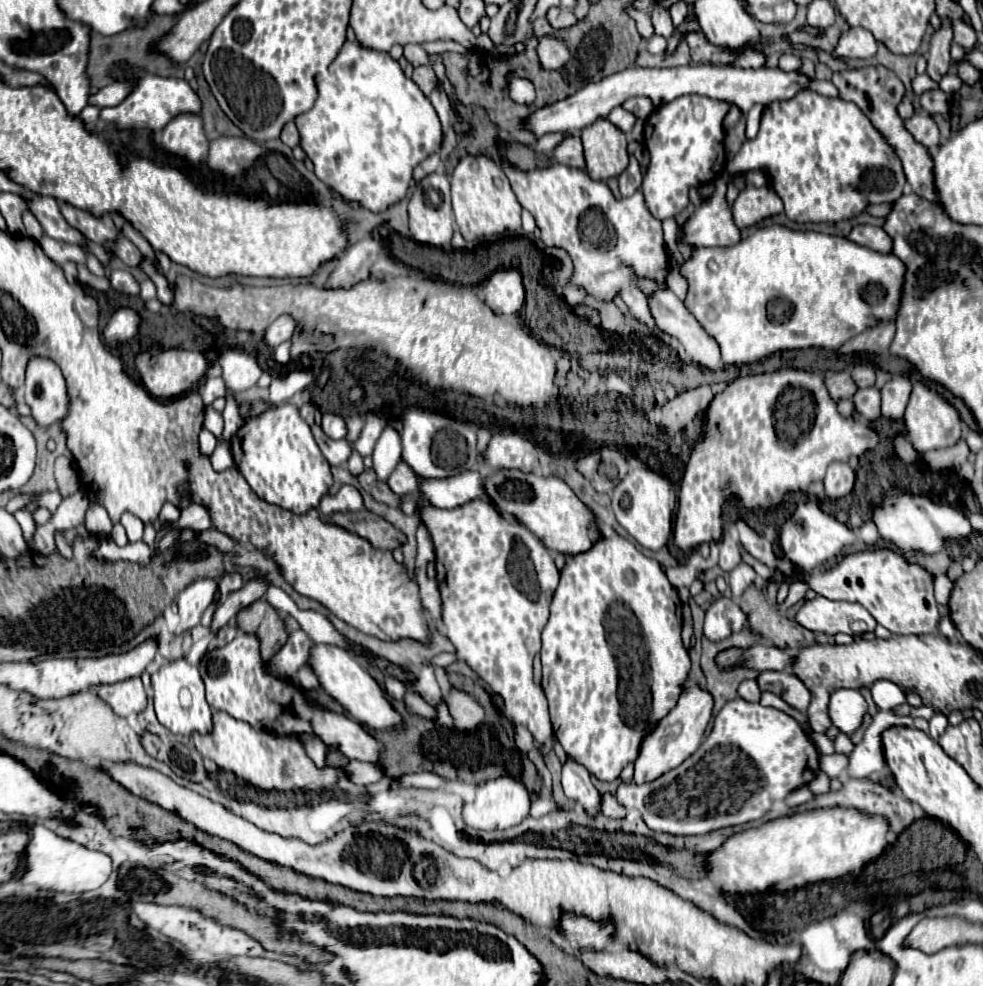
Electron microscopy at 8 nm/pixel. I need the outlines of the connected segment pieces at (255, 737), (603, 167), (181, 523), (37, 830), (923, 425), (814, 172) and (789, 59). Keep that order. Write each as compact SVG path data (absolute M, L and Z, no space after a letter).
M224 711L214 713L214 731L208 735L196 733L192 737L194 747L200 751L202 757L214 761L220 769L232 771L236 777L244 779L246 783L264 789L264 791L292 791L292 789L326 789L334 787L338 779L344 775L342 767L316 767L312 759L302 751L300 743L294 737L274 735L274 733L260 733L252 729L246 721L234 719Z
M598 119L582 129L586 173L594 181L618 177L628 165L626 135L608 119Z
M188 505L184 509L180 509L180 517L176 521L170 521L168 529L170 531L184 531L184 529L192 529L192 531L204 531L210 529L210 517L206 513L206 509L202 505Z
M32 825L28 827L30 841L22 857L22 883L36 885L44 891L62 891L62 893L86 893L92 889L98 889L108 875L112 873L112 861L108 855L100 851L90 851L74 841L62 839L44 825Z
M922 381L914 383L910 403L908 403L906 415L904 415L904 425L906 425L906 433L908 433L914 449L920 453L926 453L930 449L952 447L962 439L962 423L960 423L958 411L950 403L946 403L936 391L928 389Z
M798 91L788 101L768 103L758 135L744 141L726 169L730 173L762 169L782 199L786 217L796 223L854 219L868 203L896 201L906 183L894 149L870 125L868 117L850 101L824 97L814 91Z
M784 53L780 57L780 61L778 61L778 67L782 71L798 71L802 67L802 63L800 63L800 59L794 53Z

